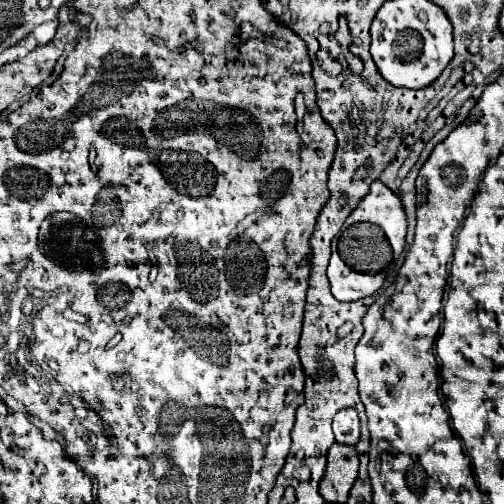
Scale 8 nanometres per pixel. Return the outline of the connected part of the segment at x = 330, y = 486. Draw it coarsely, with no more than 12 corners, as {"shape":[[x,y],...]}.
{"shape":[[335,443],[327,453],[319,493],[347,503],[357,479],[355,447]]}

